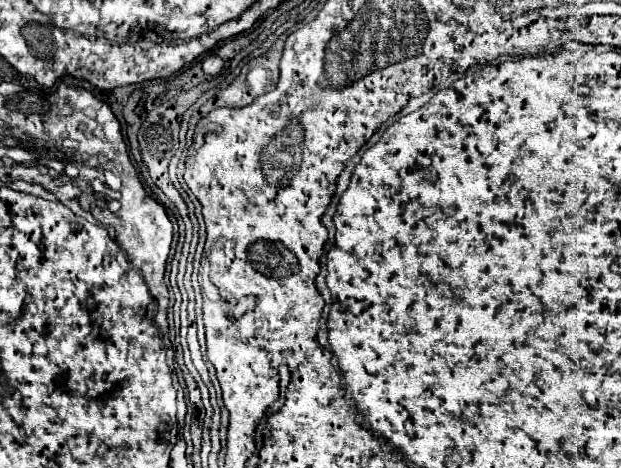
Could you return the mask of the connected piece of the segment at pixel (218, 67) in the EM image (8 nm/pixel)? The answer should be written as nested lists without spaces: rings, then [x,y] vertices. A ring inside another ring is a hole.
[[[210,55],[210,57],[206,57],[204,63],[202,63],[202,69],[204,69],[204,73],[208,73],[208,75],[218,75],[218,73],[222,71],[222,67],[224,67],[224,63],[222,63],[222,59],[220,59],[218,55]]]

